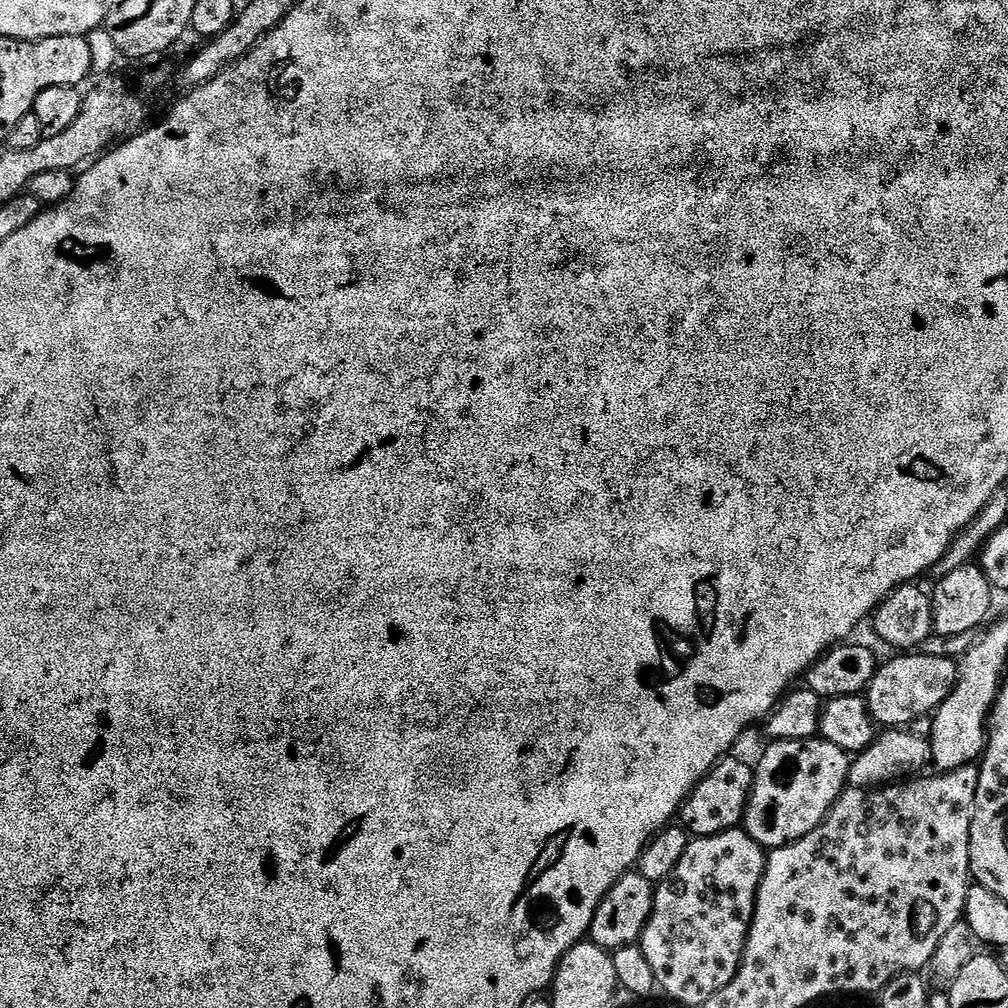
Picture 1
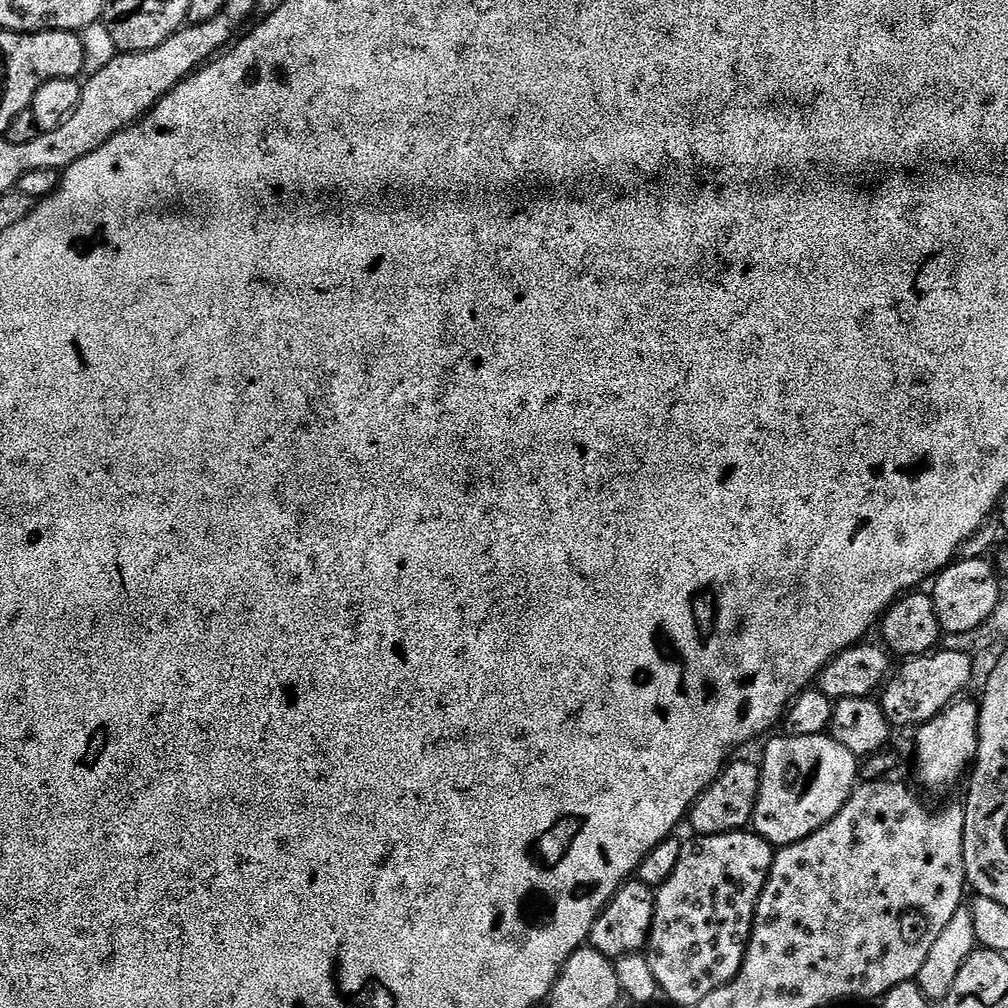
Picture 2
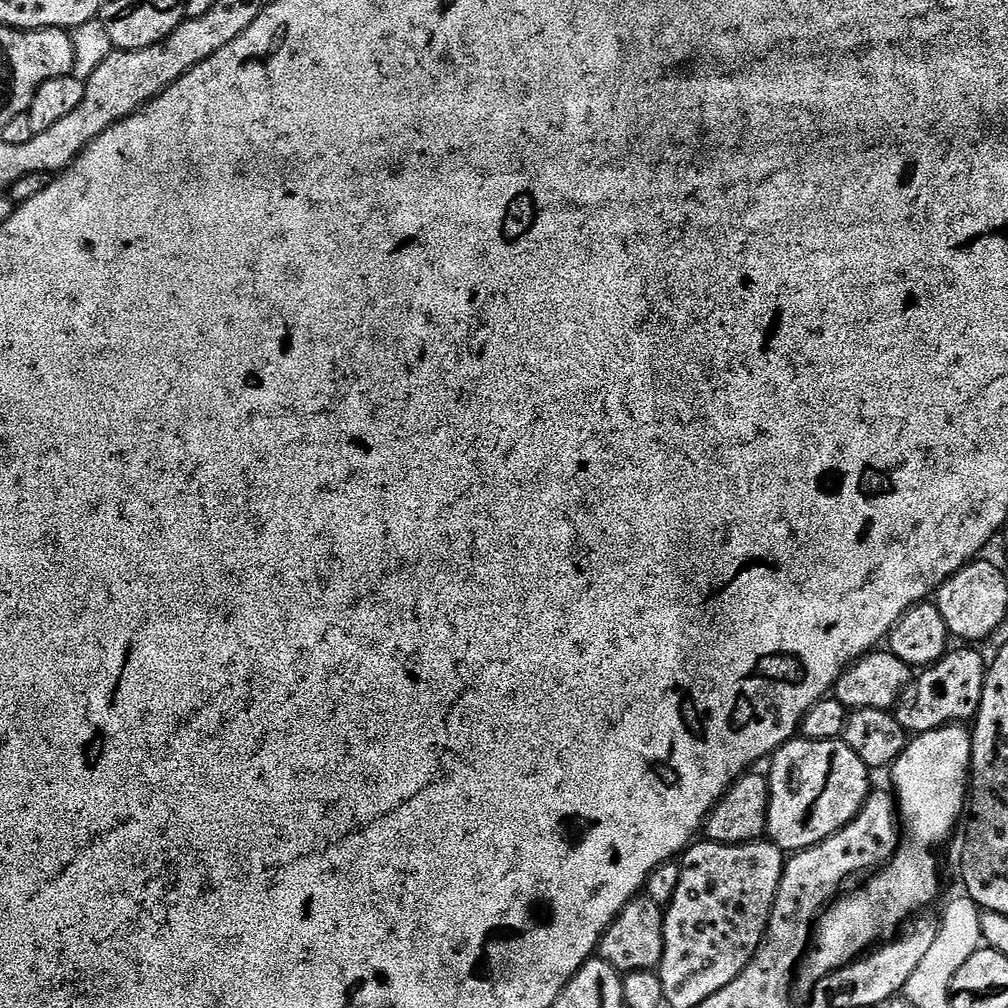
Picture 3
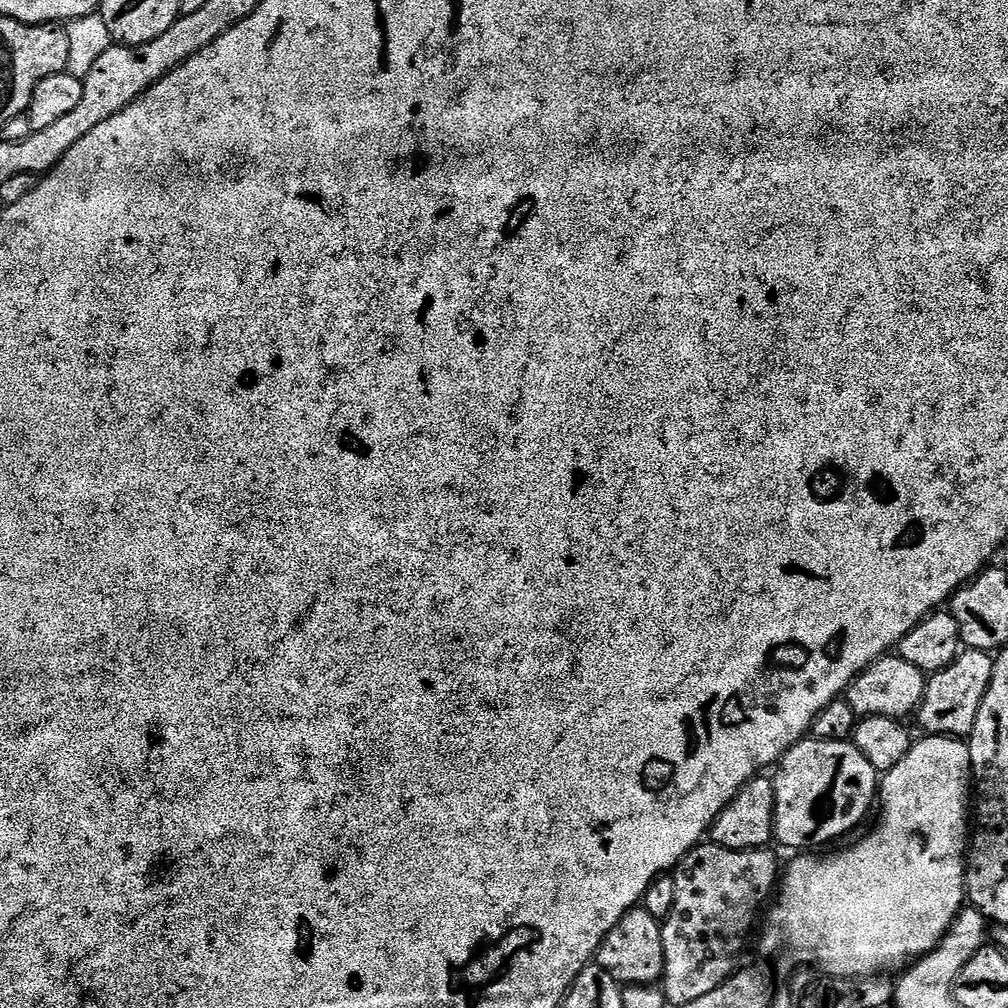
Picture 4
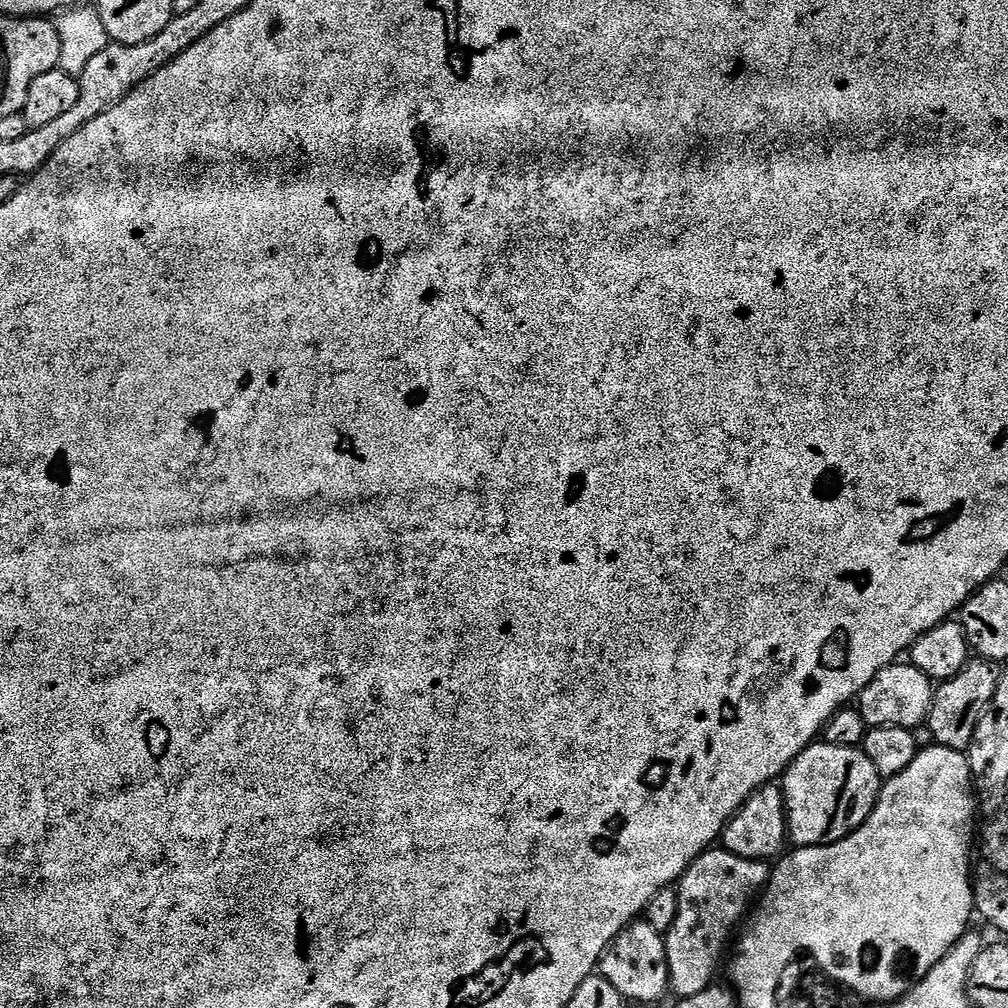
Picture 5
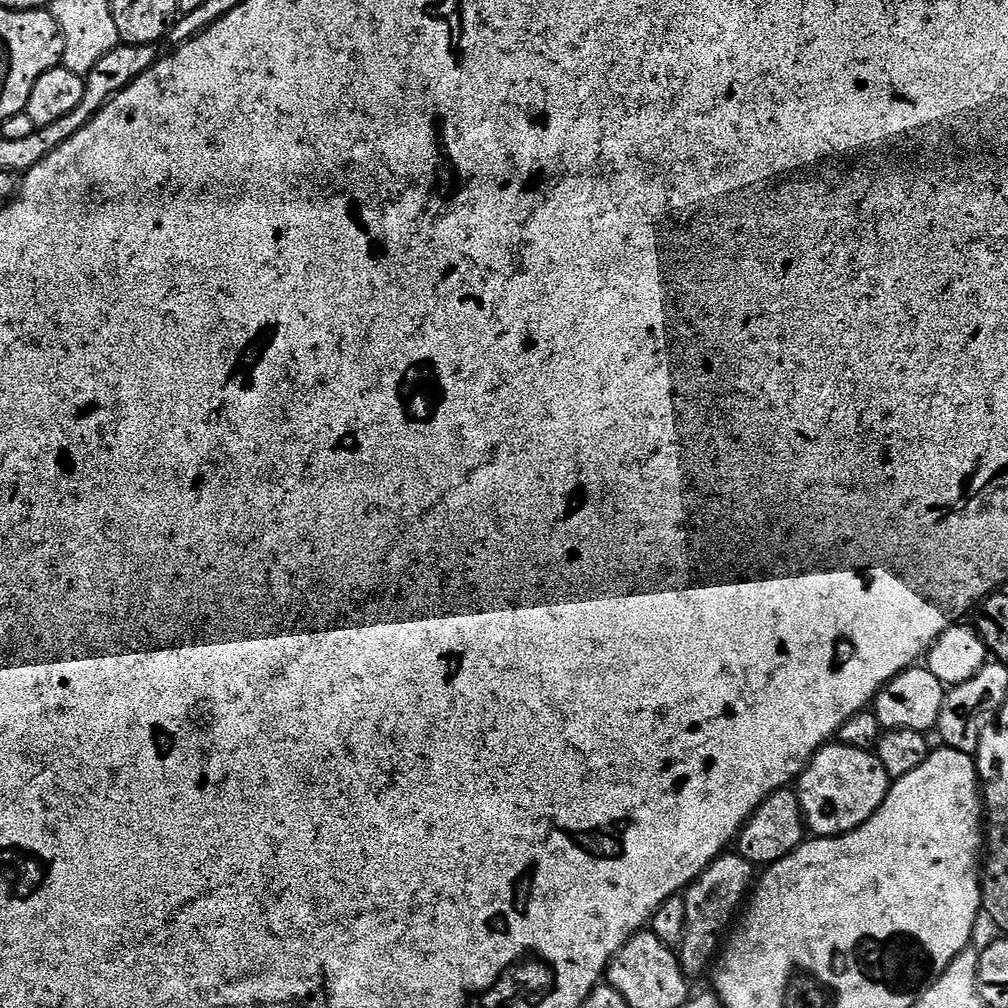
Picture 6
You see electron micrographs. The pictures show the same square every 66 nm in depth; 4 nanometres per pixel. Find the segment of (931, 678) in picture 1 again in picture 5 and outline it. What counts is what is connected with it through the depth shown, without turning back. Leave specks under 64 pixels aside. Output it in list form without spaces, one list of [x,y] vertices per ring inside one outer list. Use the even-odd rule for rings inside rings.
[[[983,658],[969,659],[962,671],[935,689],[926,724],[933,732],[937,745],[967,753],[968,747],[972,745],[974,730],[978,730],[978,722],[996,698],[998,672],[992,668],[995,667]]]

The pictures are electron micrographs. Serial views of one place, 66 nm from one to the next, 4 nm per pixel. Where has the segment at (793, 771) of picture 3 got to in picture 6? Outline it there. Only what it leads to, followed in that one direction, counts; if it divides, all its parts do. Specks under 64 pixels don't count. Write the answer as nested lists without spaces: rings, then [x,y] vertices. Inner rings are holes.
[[[839,742],[825,743],[819,748],[798,777],[794,791],[800,799],[807,831],[813,837],[845,836],[861,828],[888,797],[890,777],[882,770],[882,762],[871,751],[851,748]]]

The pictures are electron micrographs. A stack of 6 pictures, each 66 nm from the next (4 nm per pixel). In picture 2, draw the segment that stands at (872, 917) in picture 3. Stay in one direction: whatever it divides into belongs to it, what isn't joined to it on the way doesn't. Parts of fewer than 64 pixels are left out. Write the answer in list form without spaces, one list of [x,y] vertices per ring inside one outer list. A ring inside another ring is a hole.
[[[961,698],[950,705],[940,716],[935,716],[929,724],[919,725],[916,736],[916,772],[928,788],[944,788],[952,784],[960,775],[969,771],[976,758],[978,746],[979,707],[968,698]]]

